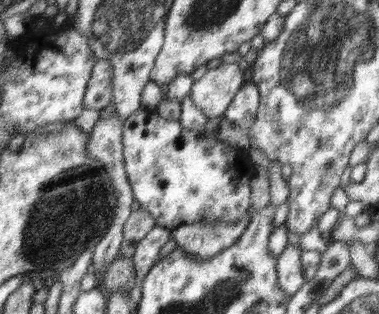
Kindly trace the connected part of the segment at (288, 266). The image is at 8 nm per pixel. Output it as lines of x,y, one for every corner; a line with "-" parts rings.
288,245
280,256
277,256
278,287
288,296
294,296
304,285
305,278
301,263
302,249

